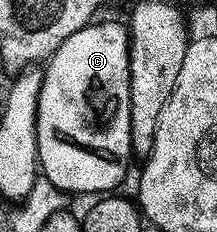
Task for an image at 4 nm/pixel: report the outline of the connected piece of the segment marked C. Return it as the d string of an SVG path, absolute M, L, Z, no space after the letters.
M94 22L92 25L83 28L79 33L75 33L65 43L62 43L53 58L48 60L44 68L43 89L39 97L39 111L37 113L37 153L39 156L39 167L44 178L49 179L51 185L59 191L64 191L66 196L73 195L93 195L101 197L106 193L113 193L125 179L125 174L129 171L129 159L134 158L133 146L131 145L131 69L129 68L129 56L131 54L131 40L129 32L124 26L117 23Z

